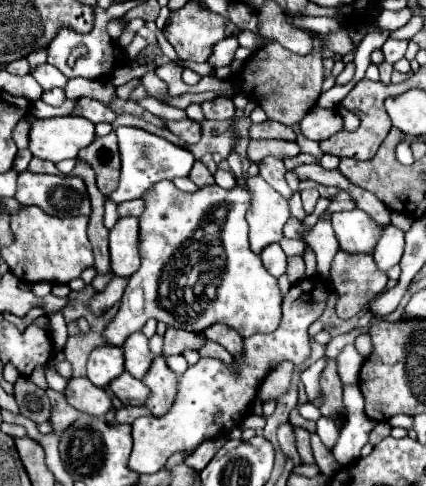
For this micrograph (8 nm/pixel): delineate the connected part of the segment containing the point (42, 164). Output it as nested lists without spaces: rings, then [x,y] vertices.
[[[34,157],[34,159],[30,161],[28,169],[30,169],[32,173],[54,173],[54,175],[56,175],[56,165],[50,163],[50,161],[38,159],[38,157]]]

